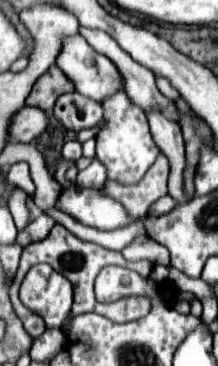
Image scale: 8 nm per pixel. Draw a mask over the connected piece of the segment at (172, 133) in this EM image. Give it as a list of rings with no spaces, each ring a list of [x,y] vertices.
[[[150,114],[150,132],[156,146],[168,156],[170,160],[170,176],[168,176],[168,194],[178,202],[184,204],[190,200],[190,194],[184,188],[184,170],[186,170],[186,144],[180,126],[174,122],[166,122],[158,118],[158,114]]]

